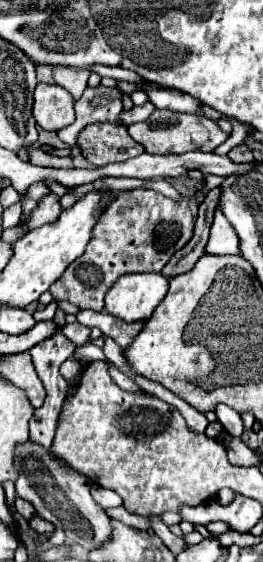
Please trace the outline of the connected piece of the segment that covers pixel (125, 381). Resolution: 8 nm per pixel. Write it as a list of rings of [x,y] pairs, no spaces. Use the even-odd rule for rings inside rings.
[[[108,361],[108,363],[110,363],[110,375],[112,375],[112,379],[116,381],[116,384],[121,389],[132,393],[145,392],[130,377],[118,370],[111,362]]]

